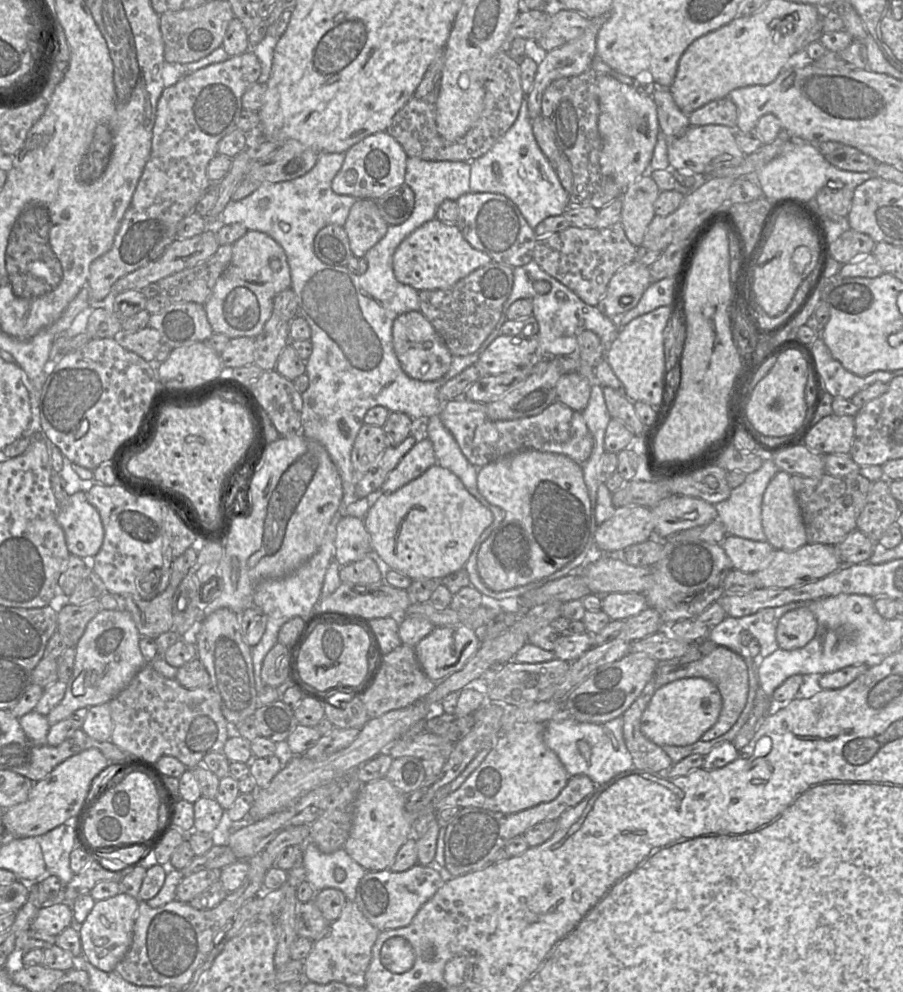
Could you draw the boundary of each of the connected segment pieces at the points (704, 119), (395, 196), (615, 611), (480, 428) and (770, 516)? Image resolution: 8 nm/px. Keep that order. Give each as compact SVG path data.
M728 97L714 100L689 115L691 126L724 125L736 129L738 110Z
M405 183L376 200L382 218L389 225L406 221L413 211L414 202L414 193Z
M616 592L602 596L601 609L611 620L625 621L648 607L646 595L635 592Z
M463 397L443 403L439 417L450 431L467 460L477 468L523 449L559 453L578 464L589 458L593 437L581 412L554 401L541 413L513 420L492 421L486 415L486 404L466 400Z
M779 470L770 480L762 500L762 526L766 541L775 550L795 551L807 544L802 514L798 506L791 475Z

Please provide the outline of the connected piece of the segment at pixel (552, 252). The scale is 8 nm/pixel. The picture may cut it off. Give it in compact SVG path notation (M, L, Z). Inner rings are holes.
M618 222L603 229L568 227L563 231L539 237L533 259L547 274L567 286L583 302L597 306L612 276L635 261L637 249Z

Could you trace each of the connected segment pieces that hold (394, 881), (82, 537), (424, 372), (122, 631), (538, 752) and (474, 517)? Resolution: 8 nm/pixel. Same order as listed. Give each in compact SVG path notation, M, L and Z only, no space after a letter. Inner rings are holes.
M416 864L403 872L390 869L367 871L360 880L355 903L367 920L380 932L409 925L419 909L437 892L444 878L429 866Z
M78 491L68 497L67 504L60 507L57 522L64 531L71 555L93 558L98 553L104 528L99 512L88 502L85 492Z
M410 311L399 315L393 322L392 335L396 356L409 377L420 381L435 381L450 369L453 356L421 311Z
M102 609L87 624L75 650L73 673L67 681L63 699L46 715L51 725L66 719L80 708L109 703L125 689L146 665L139 641L141 635L126 610Z
M515 724L510 731L502 733L477 769L456 791L434 803L433 809L438 812L449 806L477 807L512 814L554 800L568 783L570 775L544 742L546 724Z
M435 464L422 475L392 493L383 493L372 499L373 505L364 517L372 549L384 561L386 570L395 570L412 580L442 580L464 568L474 545L483 531L491 525L493 514L465 488L450 470Z

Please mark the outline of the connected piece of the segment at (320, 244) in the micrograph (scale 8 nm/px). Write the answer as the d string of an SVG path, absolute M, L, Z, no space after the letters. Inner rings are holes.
M330 224L323 227L316 234L313 245L317 258L328 265L347 266L349 259L354 256L351 252L349 239L343 226Z

